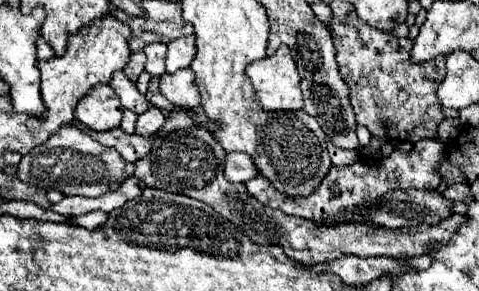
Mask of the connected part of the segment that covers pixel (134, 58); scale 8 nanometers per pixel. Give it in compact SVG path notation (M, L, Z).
M133 52L129 64L123 68L123 72L127 74L129 80L135 82L137 76L139 76L143 70L145 70L145 54L143 54L143 52Z

